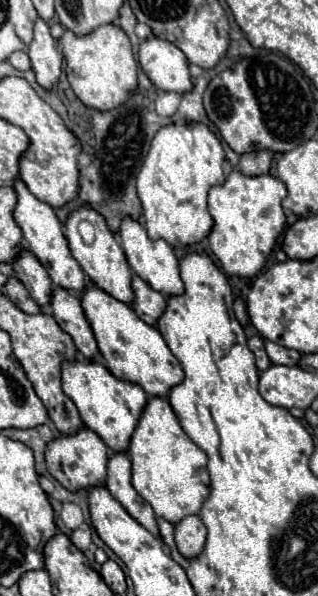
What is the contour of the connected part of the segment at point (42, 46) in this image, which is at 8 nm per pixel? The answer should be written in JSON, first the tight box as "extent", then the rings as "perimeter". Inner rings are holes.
{"extent":[28,19,64,91],"perimeter":[[[36,19],[34,39],[30,43],[28,57],[32,61],[38,85],[46,91],[56,91],[64,55],[62,55],[62,45],[50,35],[48,23],[44,23],[42,19]]]}

